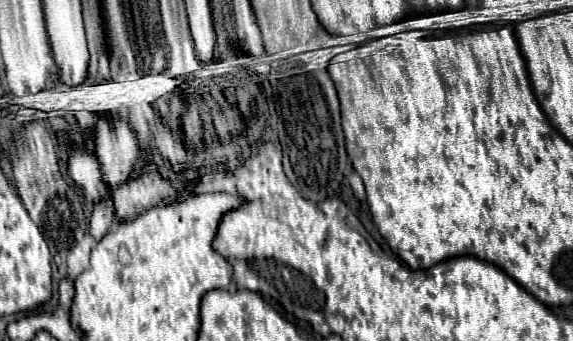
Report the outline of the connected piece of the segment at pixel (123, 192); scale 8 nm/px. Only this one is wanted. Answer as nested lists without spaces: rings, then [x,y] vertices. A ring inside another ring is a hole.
[[[151,162],[143,166],[143,174],[139,178],[121,184],[117,190],[113,190],[115,214],[121,220],[135,218],[139,212],[151,208],[153,204],[171,198],[173,198],[171,184],[159,176],[157,166]]]

